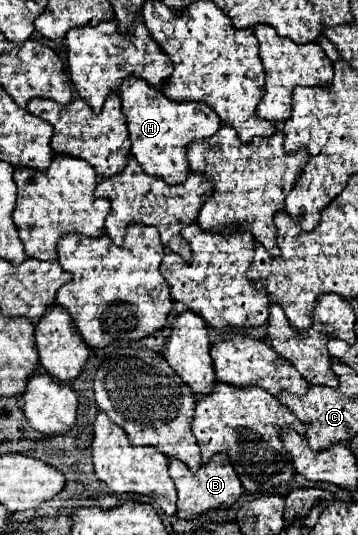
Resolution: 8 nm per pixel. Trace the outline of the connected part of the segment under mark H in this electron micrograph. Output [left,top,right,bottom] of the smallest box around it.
[120,77,220,185]

